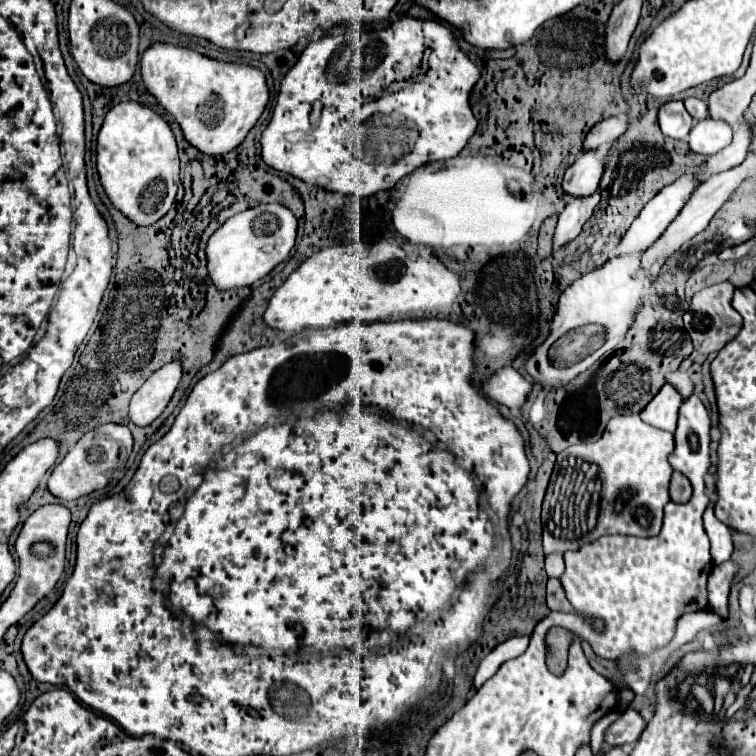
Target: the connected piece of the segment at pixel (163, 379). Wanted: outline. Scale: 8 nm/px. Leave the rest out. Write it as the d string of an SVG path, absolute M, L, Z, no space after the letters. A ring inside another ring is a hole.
M171 361L157 373L153 373L143 383L143 387L133 395L129 405L129 419L139 427L151 425L169 405L179 381L181 381L179 361Z

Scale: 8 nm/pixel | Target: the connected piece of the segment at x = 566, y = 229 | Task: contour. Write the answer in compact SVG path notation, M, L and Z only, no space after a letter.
M593 193L585 199L575 199L565 205L563 213L559 215L555 235L553 235L553 249L559 249L567 243L571 243L579 233L583 223L591 217L595 205L599 203L599 193Z

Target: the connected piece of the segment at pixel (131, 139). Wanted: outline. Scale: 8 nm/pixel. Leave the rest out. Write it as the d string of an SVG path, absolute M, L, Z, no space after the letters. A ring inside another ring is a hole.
M135 101L119 103L107 113L97 137L97 171L117 211L137 227L155 225L175 203L179 187L177 141L169 125L153 109Z

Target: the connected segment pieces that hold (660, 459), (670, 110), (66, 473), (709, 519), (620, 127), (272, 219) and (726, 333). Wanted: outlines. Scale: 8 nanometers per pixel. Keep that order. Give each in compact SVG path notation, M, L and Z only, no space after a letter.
M637 413L631 415L619 415L613 417L607 423L607 429L603 437L595 443L579 443L571 453L575 451L575 457L583 457L583 461L595 461L599 465L599 479L603 483L601 489L601 535L635 535L635 537L655 537L661 531L661 519L663 519L663 507L667 503L667 489L671 479L671 465L667 461L669 453L673 451L675 441L673 435L667 431L661 431L657 427L651 427L639 419Z
M669 101L661 105L657 119L659 119L661 131L673 139L687 139L693 127L693 119L687 113L683 101Z
M115 423L99 425L91 433L85 433L75 443L75 447L65 455L65 459L53 469L49 477L49 491L61 501L73 501L97 489L105 489L109 483L123 477L131 449L133 449L133 437L125 425L115 425Z
M705 509L703 523L705 523L705 531L707 531L709 541L711 541L713 563L721 565L723 561L729 561L731 553L733 553L733 541L731 541L729 527L723 525L721 521L717 521L717 517L713 515L713 509Z
M625 115L601 121L599 125L595 125L587 133L587 137L583 141L583 151L587 151L587 149L599 149L599 147L615 141L619 135L625 133L625 129L627 129L625 125L627 125L627 117Z
M261 203L227 219L207 241L207 273L217 291L249 287L287 259L295 245L297 219L279 203Z
M725 281L725 283L719 283L719 285L705 287L705 289L701 289L699 293L693 295L691 307L683 315L683 319L685 319L685 329L691 335L695 351L699 351L699 353L719 351L719 349L723 349L723 345L727 345L739 333L743 321L741 321L741 315L731 305L733 291L735 291L735 287L729 281Z

